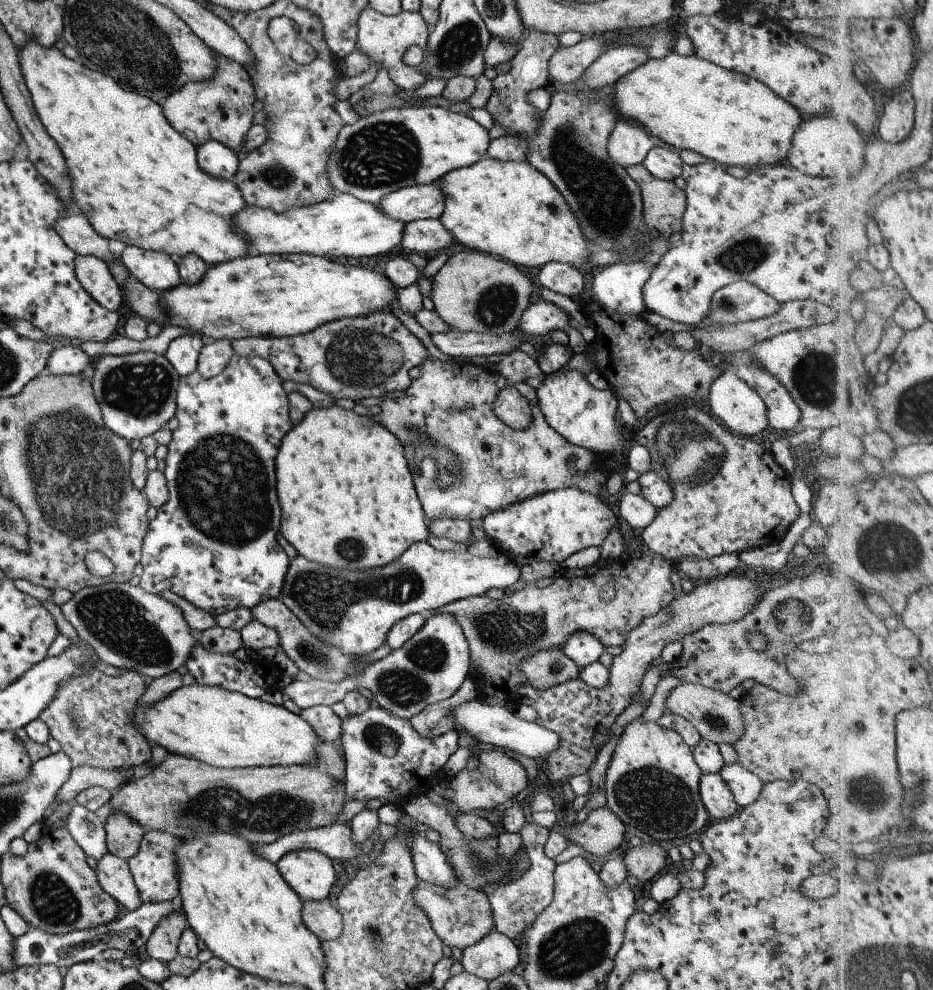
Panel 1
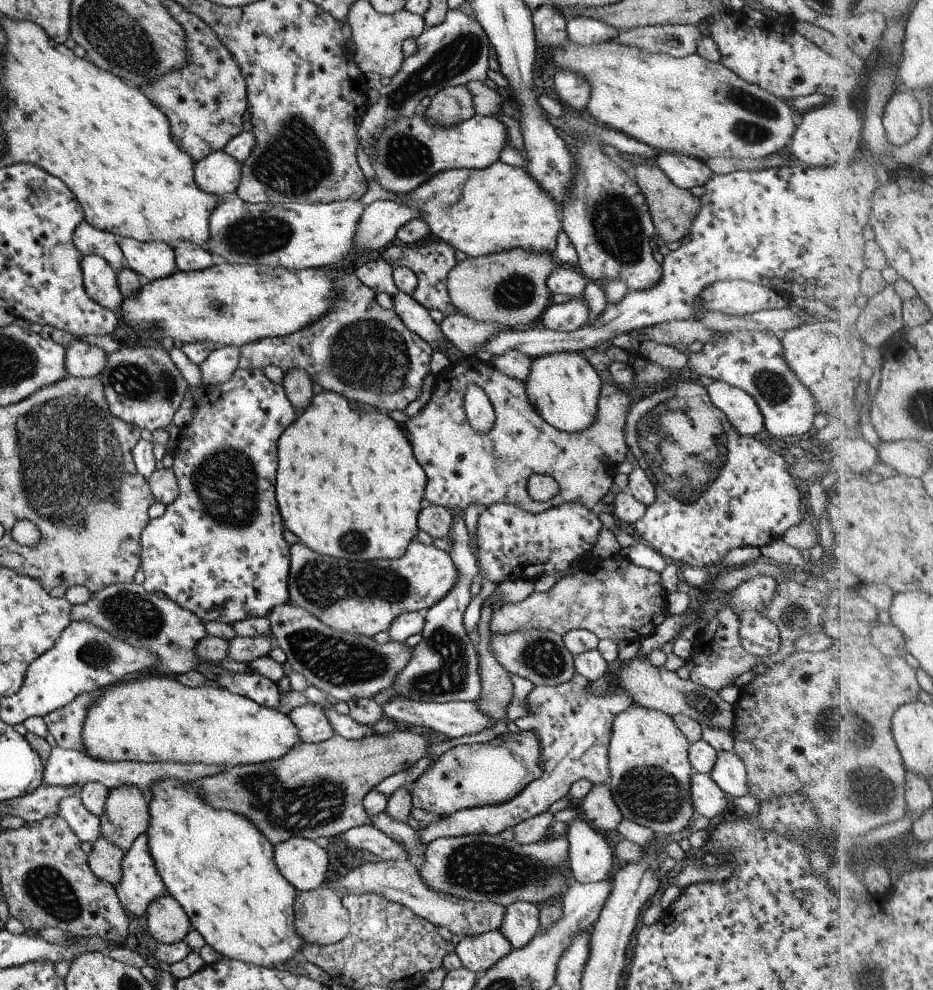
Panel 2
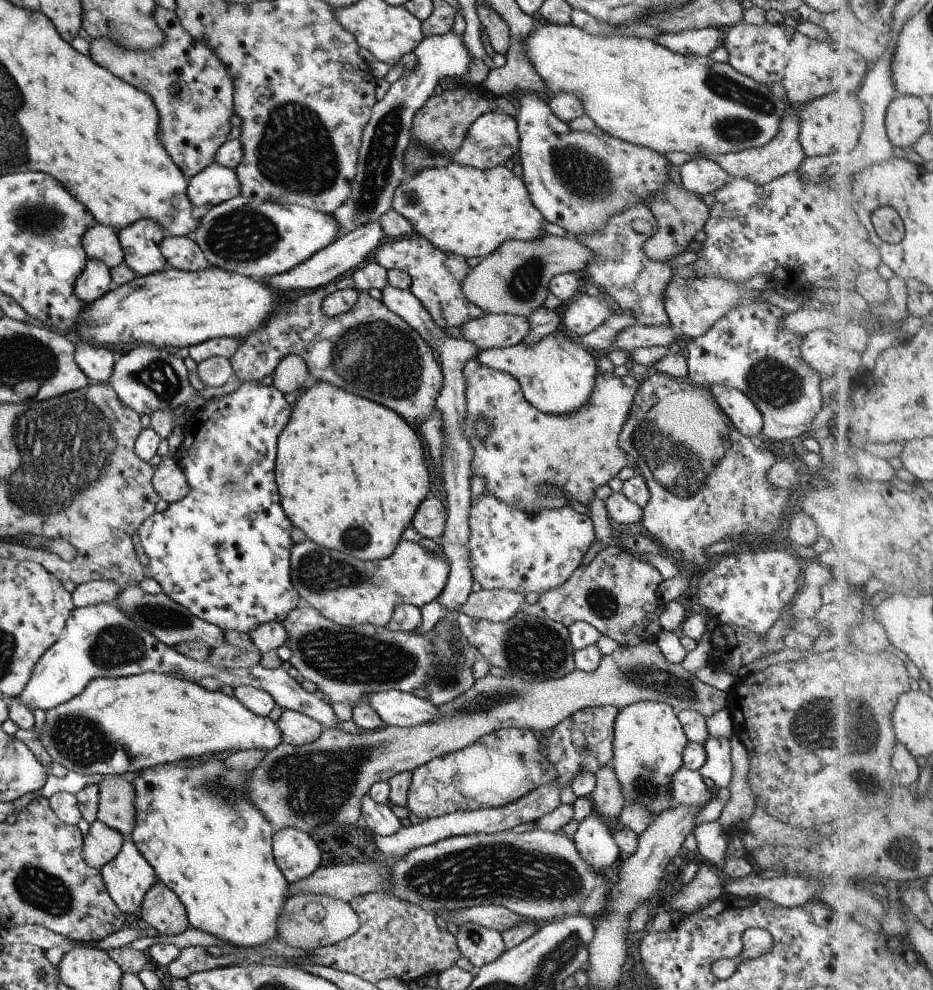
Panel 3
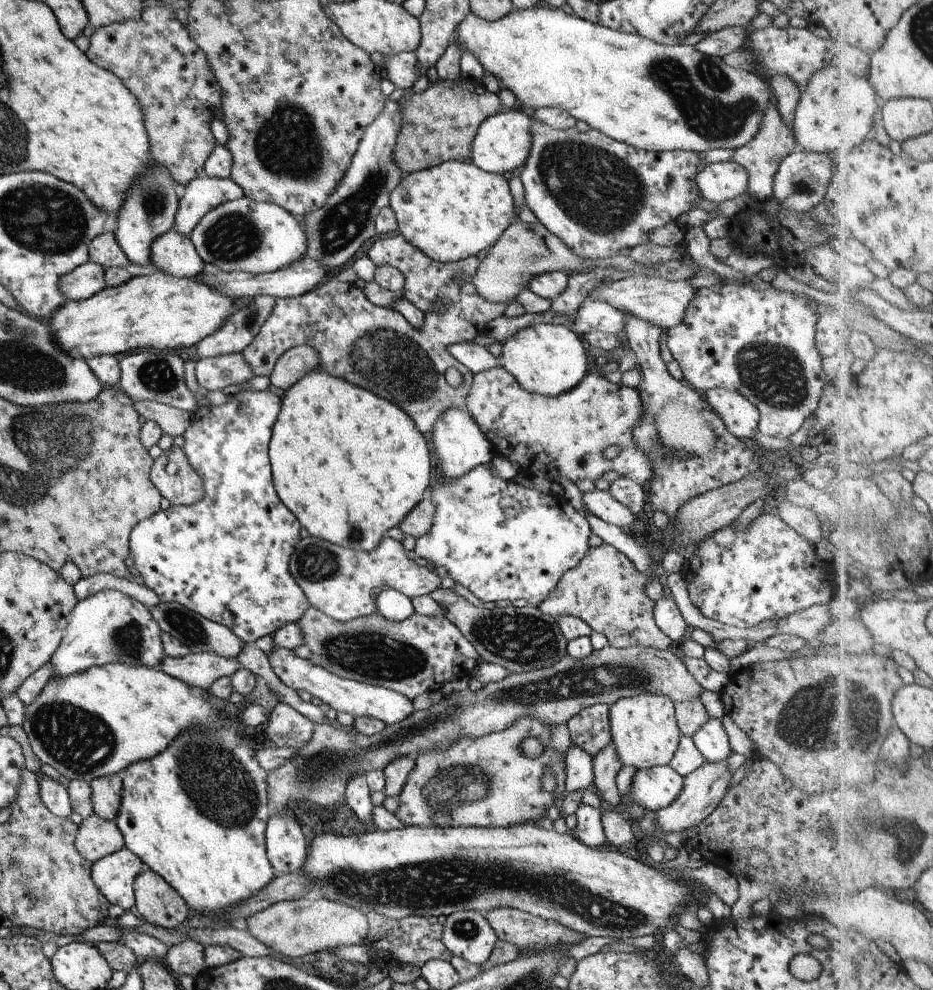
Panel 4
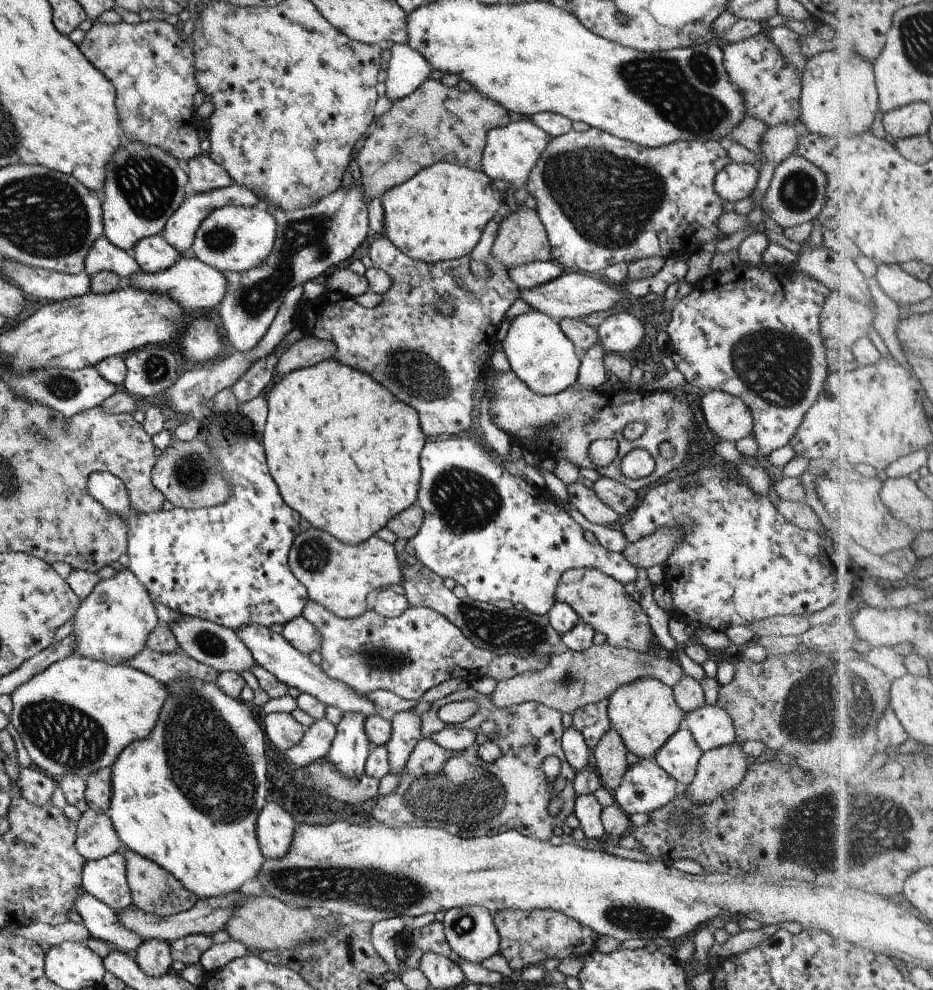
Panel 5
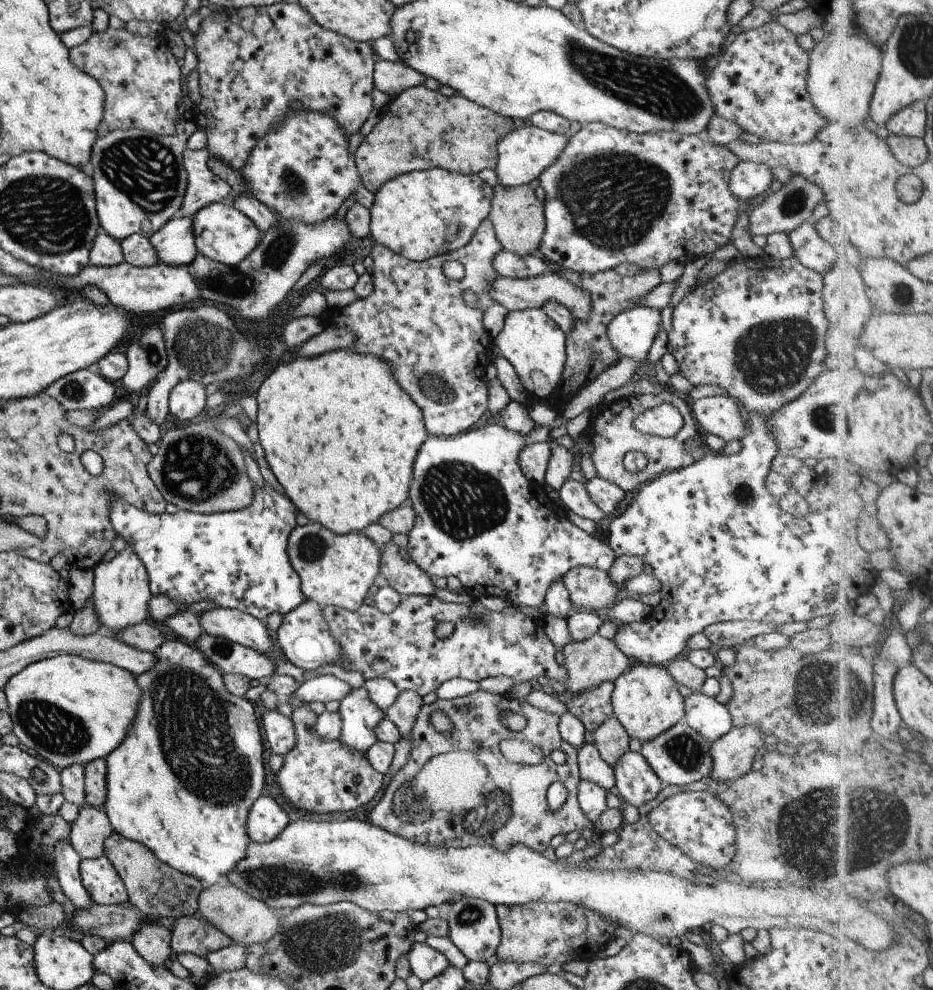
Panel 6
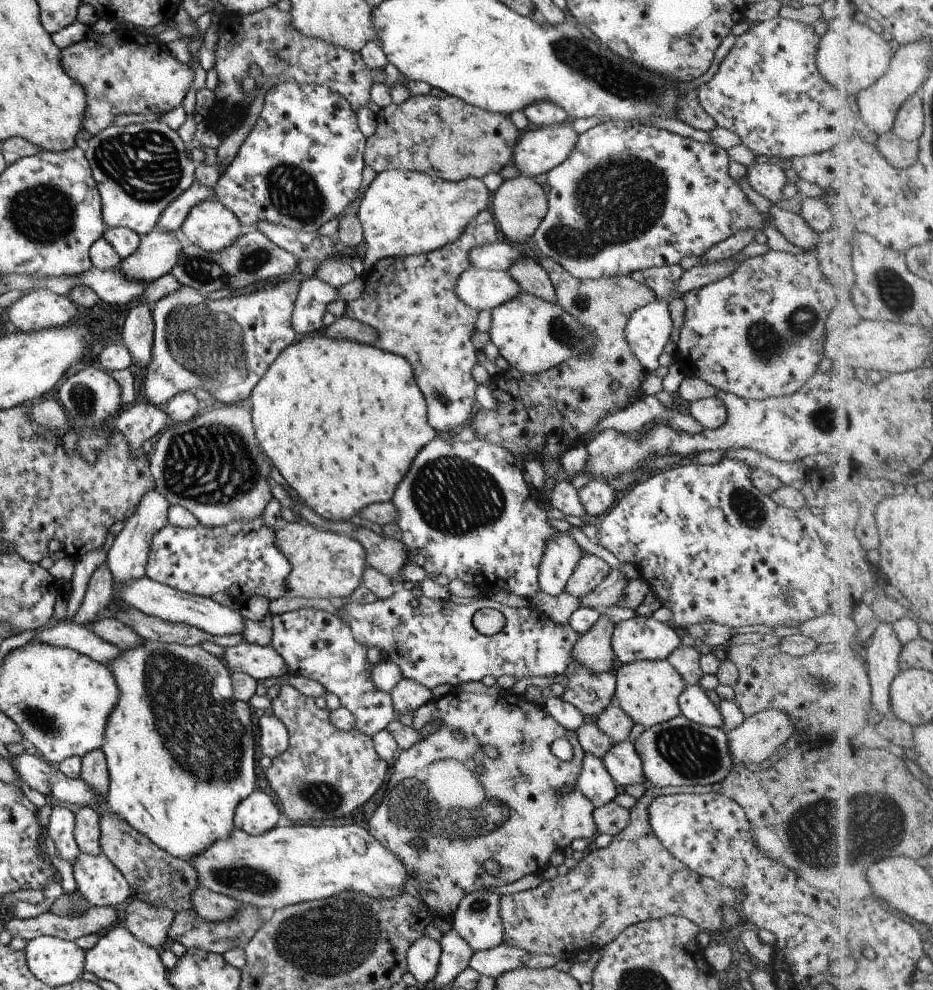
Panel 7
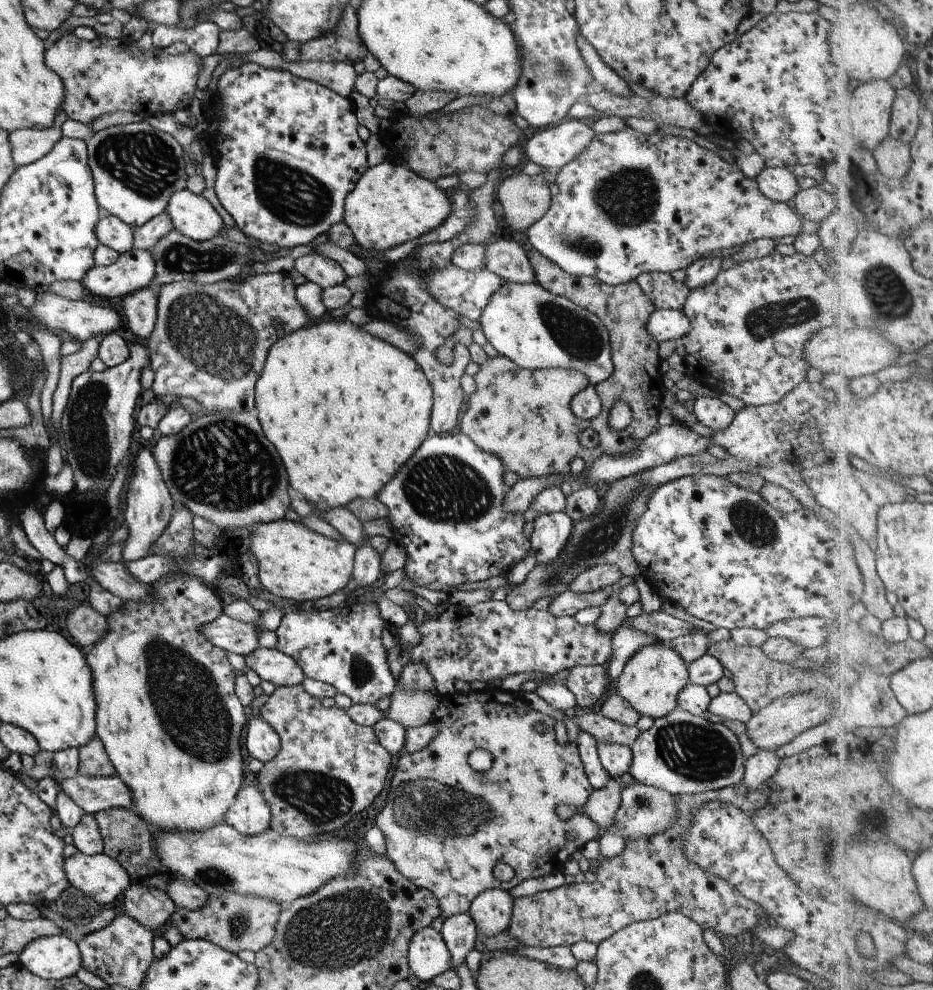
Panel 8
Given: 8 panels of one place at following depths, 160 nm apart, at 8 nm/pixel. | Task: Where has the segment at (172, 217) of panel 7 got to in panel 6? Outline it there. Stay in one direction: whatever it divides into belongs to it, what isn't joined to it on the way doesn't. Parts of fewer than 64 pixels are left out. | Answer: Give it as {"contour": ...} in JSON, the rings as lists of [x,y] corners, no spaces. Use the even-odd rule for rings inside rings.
{"contour":[[[186,147],[183,150],[186,189],[178,210],[179,216],[191,217],[208,204],[226,202],[231,198],[230,186],[208,169],[208,158],[209,153],[205,147],[197,150]]]}

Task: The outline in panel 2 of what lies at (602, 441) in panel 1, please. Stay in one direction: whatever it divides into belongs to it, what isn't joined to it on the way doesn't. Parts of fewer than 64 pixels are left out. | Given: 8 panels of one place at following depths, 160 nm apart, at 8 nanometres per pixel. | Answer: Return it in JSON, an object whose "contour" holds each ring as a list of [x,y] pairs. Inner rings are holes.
{"contour":[[[559,351],[531,359],[523,384],[527,400],[538,415],[557,430],[576,433],[593,420],[604,375],[594,370],[580,353]]]}

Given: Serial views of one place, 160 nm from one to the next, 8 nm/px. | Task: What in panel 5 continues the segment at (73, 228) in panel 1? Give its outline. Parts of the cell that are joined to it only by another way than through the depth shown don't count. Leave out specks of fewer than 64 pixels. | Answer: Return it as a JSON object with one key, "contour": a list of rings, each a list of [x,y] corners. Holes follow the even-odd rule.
{"contour":[[[103,235],[93,241],[84,258],[83,272],[89,277],[98,272],[110,272],[127,278],[139,270],[126,251],[113,246]]]}

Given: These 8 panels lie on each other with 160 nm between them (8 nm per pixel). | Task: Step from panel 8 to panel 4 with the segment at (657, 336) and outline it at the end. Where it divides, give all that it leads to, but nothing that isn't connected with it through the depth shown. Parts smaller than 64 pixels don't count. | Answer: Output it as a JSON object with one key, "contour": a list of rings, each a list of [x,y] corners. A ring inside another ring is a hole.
{"contour":[[[601,301],[583,302],[576,310],[576,319],[571,330],[576,335],[587,331],[599,331],[622,337],[624,330],[624,314]]]}

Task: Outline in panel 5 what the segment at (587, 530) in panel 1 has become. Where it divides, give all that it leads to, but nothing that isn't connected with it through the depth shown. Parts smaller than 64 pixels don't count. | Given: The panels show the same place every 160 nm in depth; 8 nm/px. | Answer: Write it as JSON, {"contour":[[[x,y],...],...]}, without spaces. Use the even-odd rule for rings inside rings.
{"contour":[[[463,435],[445,437],[427,441],[422,446],[418,456],[420,466],[420,477],[418,482],[417,496],[415,504],[419,505],[422,510],[422,523],[419,530],[406,540],[404,555],[409,560],[417,560],[424,567],[438,574],[442,579],[452,578],[456,584],[460,584],[466,590],[466,596],[474,601],[494,604],[497,600],[509,600],[512,604],[522,604],[525,609],[534,615],[546,615],[547,611],[554,603],[554,592],[557,586],[557,581],[561,574],[569,569],[589,568],[593,567],[605,573],[607,576],[613,577],[617,582],[620,582],[626,589],[629,589],[635,580],[635,567],[631,566],[625,560],[625,557],[620,552],[608,551],[599,543],[589,543],[583,537],[583,530],[575,523],[558,504],[547,494],[545,487],[538,487],[528,484],[519,476],[509,474],[503,467],[500,458],[495,451],[487,449],[486,444],[473,437],[473,435],[463,438]]]}

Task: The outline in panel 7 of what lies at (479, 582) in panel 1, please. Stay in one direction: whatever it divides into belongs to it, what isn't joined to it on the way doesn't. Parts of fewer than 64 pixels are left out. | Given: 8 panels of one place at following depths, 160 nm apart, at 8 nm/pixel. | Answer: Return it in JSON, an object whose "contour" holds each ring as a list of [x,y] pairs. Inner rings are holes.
{"contour":[[[306,521],[298,522],[283,522],[279,523],[275,528],[274,532],[274,544],[281,551],[281,554],[286,558],[286,561],[289,563],[290,571],[286,576],[286,590],[288,591],[285,596],[299,596],[299,598],[327,598],[327,600],[333,602],[335,598],[347,598],[355,588],[357,588],[360,583],[361,573],[363,569],[367,566],[365,562],[365,553],[363,547],[359,542],[349,536],[339,536],[336,533],[315,527],[312,524],[307,523]]]}

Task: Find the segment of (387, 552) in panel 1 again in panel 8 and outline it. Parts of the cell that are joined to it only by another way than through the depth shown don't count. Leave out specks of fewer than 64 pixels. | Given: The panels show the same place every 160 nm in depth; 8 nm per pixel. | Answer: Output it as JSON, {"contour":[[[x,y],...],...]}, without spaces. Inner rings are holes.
{"contour":[[[344,318],[342,320],[321,320],[312,323],[311,326],[299,328],[285,337],[279,338],[271,348],[264,361],[261,374],[254,385],[254,409],[261,432],[267,441],[277,452],[287,476],[290,492],[297,497],[302,497],[311,506],[326,508],[345,507],[351,500],[361,498],[362,500],[375,498],[377,492],[397,474],[397,470],[405,464],[407,458],[415,454],[415,450],[421,446],[421,442],[430,434],[429,418],[432,408],[432,391],[411,356],[404,354],[401,350],[373,338],[365,330],[353,325]]]}

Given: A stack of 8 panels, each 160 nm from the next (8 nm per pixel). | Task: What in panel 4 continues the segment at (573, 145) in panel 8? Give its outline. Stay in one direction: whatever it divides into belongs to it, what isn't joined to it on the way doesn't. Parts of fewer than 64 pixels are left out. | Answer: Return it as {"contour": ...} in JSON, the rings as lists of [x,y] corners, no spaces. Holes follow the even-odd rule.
{"contour":[[[502,110],[499,114],[487,117],[477,127],[470,144],[470,160],[478,169],[486,173],[516,173],[525,164],[530,149],[530,128],[532,122],[527,111]]]}

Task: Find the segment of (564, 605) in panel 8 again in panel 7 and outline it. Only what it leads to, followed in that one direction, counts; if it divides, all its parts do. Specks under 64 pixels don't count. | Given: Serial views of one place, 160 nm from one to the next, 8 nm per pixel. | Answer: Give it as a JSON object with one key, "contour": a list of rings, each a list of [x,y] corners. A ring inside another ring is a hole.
{"contour":[[[610,569],[610,573],[595,588],[579,597],[579,607],[591,607],[601,612],[609,605],[618,604],[627,580],[619,569]]]}

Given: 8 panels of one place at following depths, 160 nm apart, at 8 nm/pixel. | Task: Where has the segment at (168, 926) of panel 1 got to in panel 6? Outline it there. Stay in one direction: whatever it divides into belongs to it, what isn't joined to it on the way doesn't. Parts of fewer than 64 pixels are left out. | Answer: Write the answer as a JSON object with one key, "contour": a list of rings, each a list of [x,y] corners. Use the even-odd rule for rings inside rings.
{"contour":[[[111,831],[103,843],[104,855],[123,881],[129,904],[145,917],[169,923],[179,917],[191,917],[198,910],[198,894],[203,886],[196,878],[162,863],[146,846]]]}

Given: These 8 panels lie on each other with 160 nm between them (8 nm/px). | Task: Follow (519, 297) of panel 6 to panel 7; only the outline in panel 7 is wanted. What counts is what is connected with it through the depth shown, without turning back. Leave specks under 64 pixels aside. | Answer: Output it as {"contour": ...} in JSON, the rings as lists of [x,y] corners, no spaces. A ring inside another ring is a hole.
{"contour":[[[473,266],[459,273],[452,291],[463,304],[477,312],[495,308],[521,292],[519,285],[505,271]]]}

